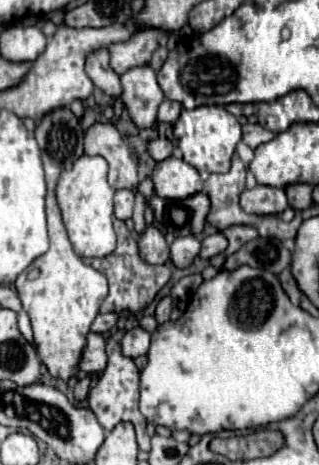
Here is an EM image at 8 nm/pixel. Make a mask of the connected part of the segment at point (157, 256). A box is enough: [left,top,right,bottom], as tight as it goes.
[139,227,169,265]

